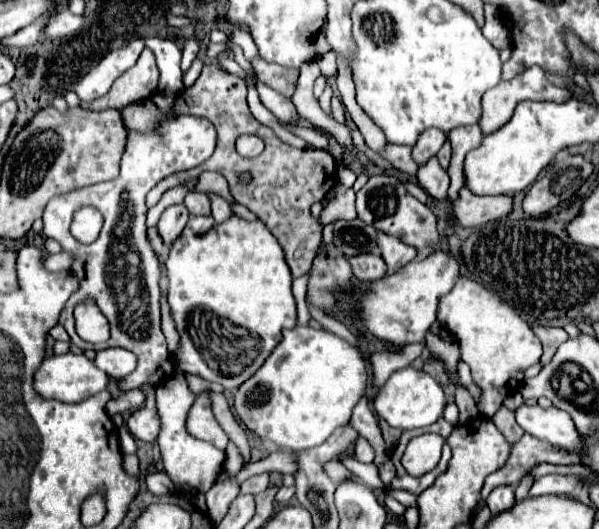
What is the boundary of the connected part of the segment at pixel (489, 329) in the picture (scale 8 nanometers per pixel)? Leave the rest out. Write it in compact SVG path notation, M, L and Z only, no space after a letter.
M459 278L453 290L441 298L437 320L457 338L461 360L469 364L473 380L483 390L477 408L483 416L491 418L499 410L499 404L503 404L509 394L517 392L523 382L523 372L539 362L543 352L539 338L529 324L517 316L511 304L501 302L495 292L485 290L469 278Z

